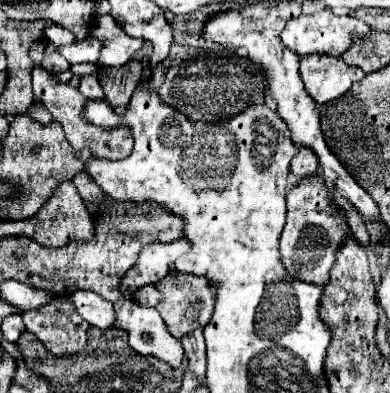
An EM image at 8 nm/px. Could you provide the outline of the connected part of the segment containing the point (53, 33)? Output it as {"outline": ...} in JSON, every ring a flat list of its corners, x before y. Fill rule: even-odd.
{"outline":[[56,24,48,26,44,30,44,36,46,36,46,40,50,40,54,44,74,44,72,32,68,32,68,30,64,30,62,26,56,26]]}

